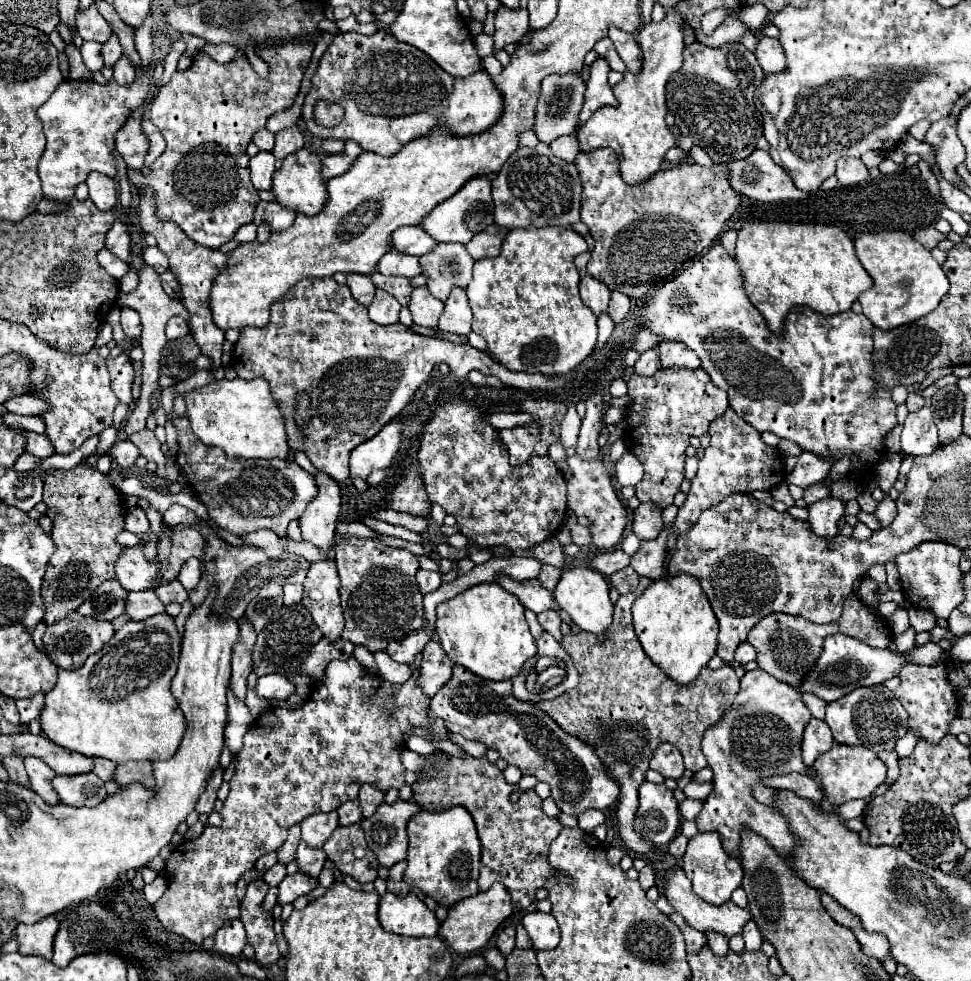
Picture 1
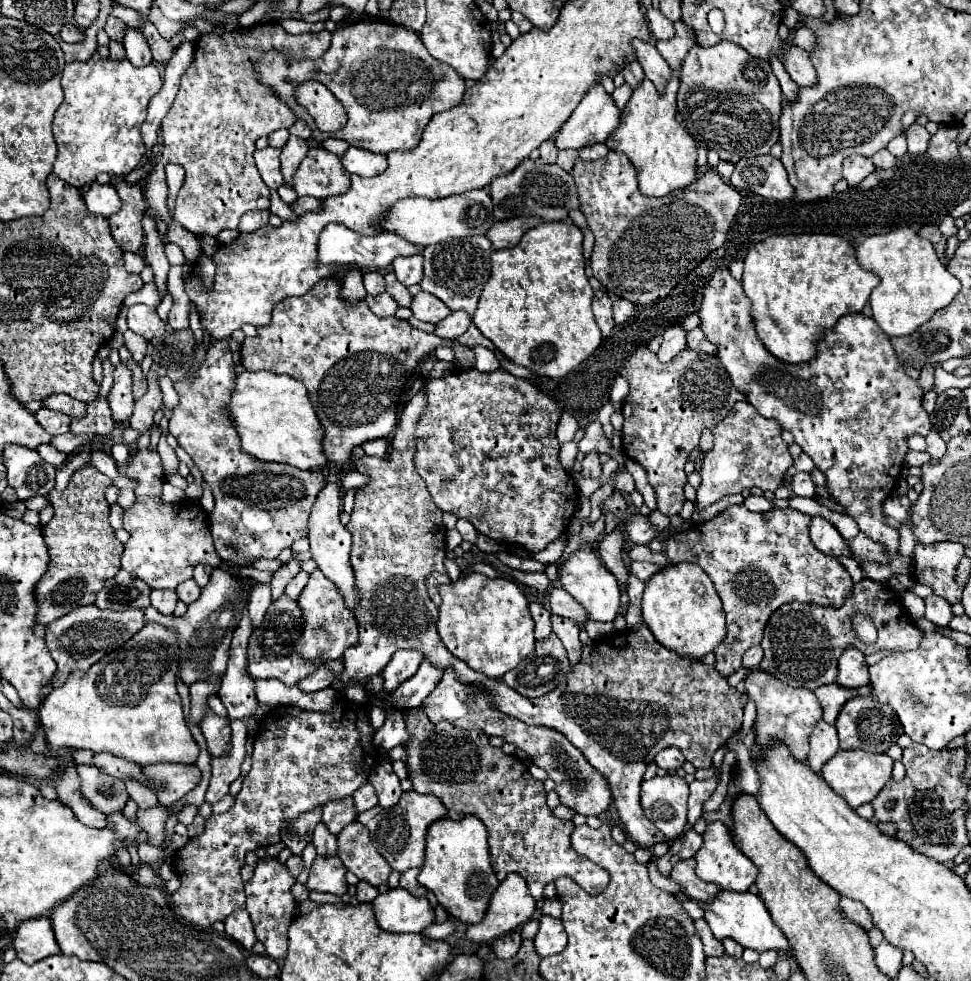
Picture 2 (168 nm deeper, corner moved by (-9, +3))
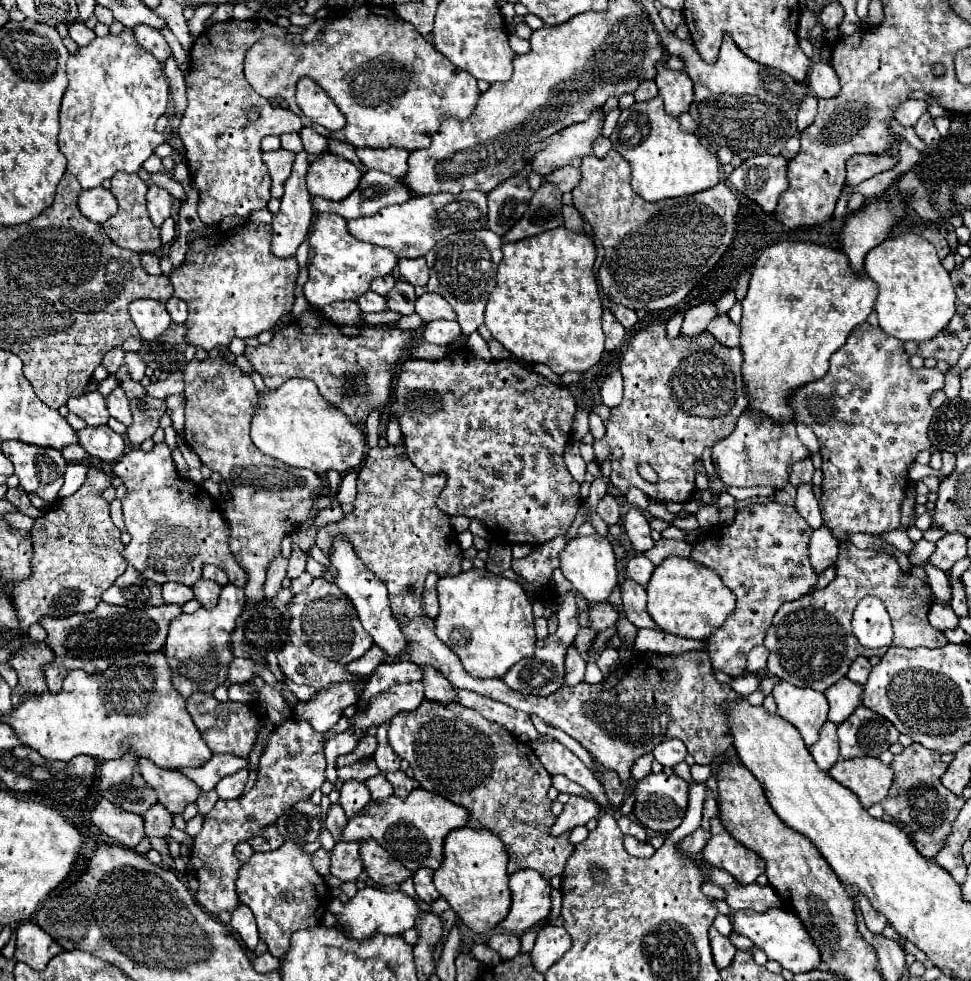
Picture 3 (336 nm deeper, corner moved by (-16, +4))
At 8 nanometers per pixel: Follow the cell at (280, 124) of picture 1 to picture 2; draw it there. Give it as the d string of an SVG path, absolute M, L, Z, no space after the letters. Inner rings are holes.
M297 119L297 121L289 127L289 133L291 133L291 135L297 135L297 137L301 137L301 139L309 139L309 137L311 137L311 129L309 129L307 123L301 121L301 119Z

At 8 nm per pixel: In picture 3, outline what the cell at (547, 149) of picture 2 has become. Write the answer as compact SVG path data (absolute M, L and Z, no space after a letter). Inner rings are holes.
M546 182L538 188L538 192L530 198L526 216L502 238L504 242L518 242L542 232L548 232L552 228L558 228L564 224L562 218L562 192L558 186Z

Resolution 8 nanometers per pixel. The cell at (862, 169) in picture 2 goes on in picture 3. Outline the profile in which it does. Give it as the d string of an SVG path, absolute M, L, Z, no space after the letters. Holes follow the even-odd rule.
M854 154L846 162L846 184L858 186L860 182L864 182L884 170L892 170L896 164L898 164L898 160L888 154L880 154L880 156Z

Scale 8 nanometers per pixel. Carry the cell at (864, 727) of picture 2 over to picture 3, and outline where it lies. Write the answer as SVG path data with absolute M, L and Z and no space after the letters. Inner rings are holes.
M858 706L850 718L838 724L840 756L844 760L858 756L880 756L890 744L898 742L900 732L886 718Z

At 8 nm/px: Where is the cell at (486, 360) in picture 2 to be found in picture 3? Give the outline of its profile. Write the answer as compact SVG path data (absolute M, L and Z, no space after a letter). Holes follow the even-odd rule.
M472 332L472 334L468 336L468 348L470 348L476 356L480 356L480 358L484 358L484 360L492 360L490 350L488 350L488 344L486 344L486 340L484 340L478 332Z

